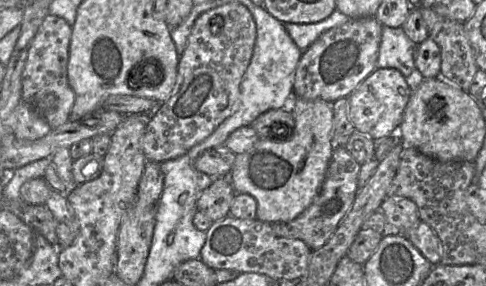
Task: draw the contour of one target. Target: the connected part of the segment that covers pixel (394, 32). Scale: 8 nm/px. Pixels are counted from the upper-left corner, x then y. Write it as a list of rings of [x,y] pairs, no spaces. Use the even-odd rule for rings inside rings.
[[[383,25],[376,67],[395,68],[408,78],[417,70],[416,48],[417,45],[407,37],[402,27],[392,28]]]

